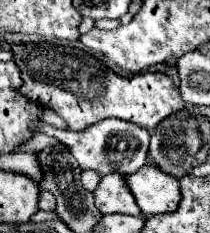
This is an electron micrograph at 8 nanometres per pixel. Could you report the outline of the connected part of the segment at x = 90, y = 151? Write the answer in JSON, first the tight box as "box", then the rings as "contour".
{"box":[36,118,150,176],"contour":[[[106,118],[104,122],[96,122],[96,126],[88,126],[82,132],[70,132],[54,128],[46,122],[40,122],[40,130],[36,134],[48,134],[68,146],[72,156],[78,160],[82,170],[96,170],[100,176],[106,174],[132,174],[136,172],[148,158],[150,132],[142,126],[132,126],[132,122],[120,122],[120,118]]]}

